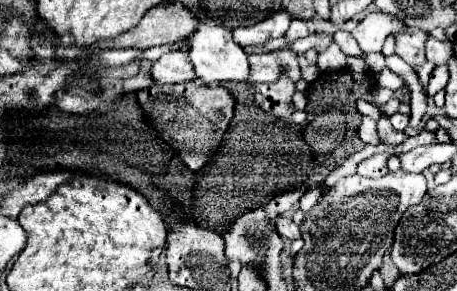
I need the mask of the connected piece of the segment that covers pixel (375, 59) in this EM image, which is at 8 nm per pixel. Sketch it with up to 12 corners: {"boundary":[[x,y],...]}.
{"boundary":[[381,52],[367,53],[364,60],[372,71],[385,68]]}

